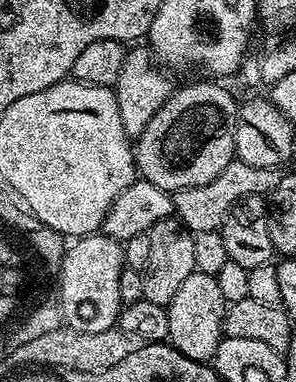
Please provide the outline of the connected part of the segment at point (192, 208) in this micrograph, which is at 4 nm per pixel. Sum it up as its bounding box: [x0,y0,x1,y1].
[173,157,280,233]

